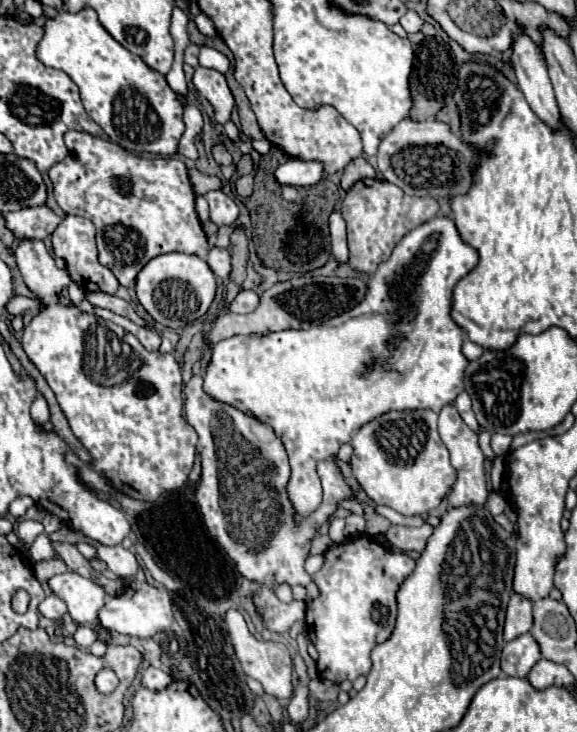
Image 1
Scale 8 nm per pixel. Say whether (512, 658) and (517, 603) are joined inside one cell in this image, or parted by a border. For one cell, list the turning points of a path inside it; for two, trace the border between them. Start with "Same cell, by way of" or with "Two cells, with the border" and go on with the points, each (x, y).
Two cells, with the border (506, 642), (510, 642), (511, 640), (518, 638), (519, 636), (521, 636), (521, 634), (526, 634), (527, 632), (530, 632)

